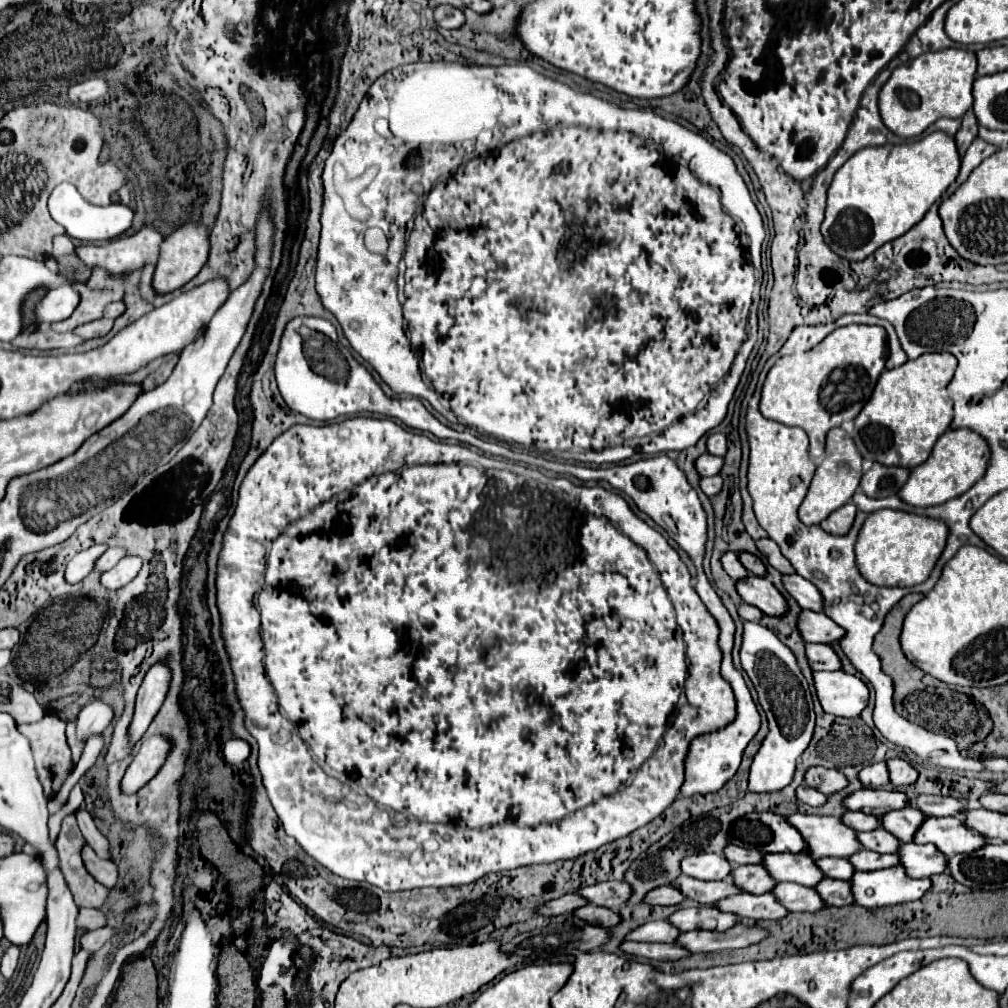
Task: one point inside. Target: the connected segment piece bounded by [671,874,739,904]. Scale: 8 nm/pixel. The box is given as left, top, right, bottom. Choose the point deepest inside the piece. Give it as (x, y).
(703, 892)

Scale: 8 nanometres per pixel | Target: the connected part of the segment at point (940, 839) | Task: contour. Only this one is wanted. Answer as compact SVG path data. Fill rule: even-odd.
M959 816L945 818L925 818L913 836L915 844L935 844L943 856L955 856L959 852L975 852L985 842L983 836L975 836L975 832L967 832L963 824L959 824Z

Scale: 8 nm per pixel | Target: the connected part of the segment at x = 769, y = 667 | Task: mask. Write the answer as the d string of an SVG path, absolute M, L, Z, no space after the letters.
M747 620L743 622L743 642L741 642L739 658L743 670L749 674L759 694L759 704L769 720L769 732L751 764L749 790L775 792L791 782L795 772L795 762L805 752L813 736L815 712L813 712L809 684L803 678L793 652L759 622L747 622Z

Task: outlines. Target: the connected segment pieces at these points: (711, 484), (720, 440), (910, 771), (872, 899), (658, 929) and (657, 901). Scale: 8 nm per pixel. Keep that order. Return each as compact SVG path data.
M711 476L711 478L701 478L701 480L699 480L699 488L701 488L709 498L711 498L715 492L719 492L721 484L723 484L721 476Z
M721 432L711 434L711 436L707 438L707 452L713 454L713 456L725 456L725 452L727 452L725 434L721 434Z
M901 758L887 760L887 770L889 770L889 780L893 786L909 786L917 780L917 770Z
M899 866L883 868L879 872L853 872L851 876L853 902L863 908L913 902L929 888L929 878L909 878Z
M655 920L655 922L645 922L639 928L631 930L625 940L635 940L635 942L671 942L675 940L675 934L679 936L677 928L671 928L667 920Z
M659 886L647 892L647 896L643 898L645 904L653 904L653 906L673 906L673 904L679 904L681 900L683 896L679 896L679 892L675 892L675 888L671 886Z

